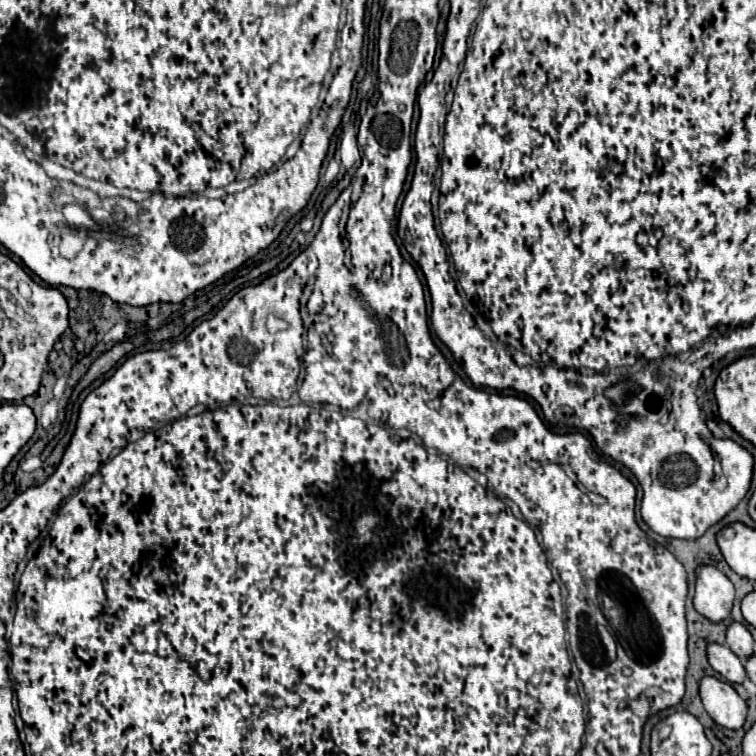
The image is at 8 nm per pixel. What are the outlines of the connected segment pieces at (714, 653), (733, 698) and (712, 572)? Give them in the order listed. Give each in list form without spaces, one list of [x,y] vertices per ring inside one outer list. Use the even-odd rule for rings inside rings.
[[[718,643],[708,645],[708,661],[716,673],[720,673],[728,683],[744,683],[746,669],[742,661],[726,647]]]
[[[704,677],[700,681],[700,697],[704,709],[712,717],[714,723],[726,729],[740,729],[746,721],[746,703],[726,681]]]
[[[702,565],[696,571],[696,595],[694,607],[696,611],[710,619],[712,623],[720,623],[730,617],[732,603],[734,603],[734,585],[732,581],[718,571],[716,567]]]

